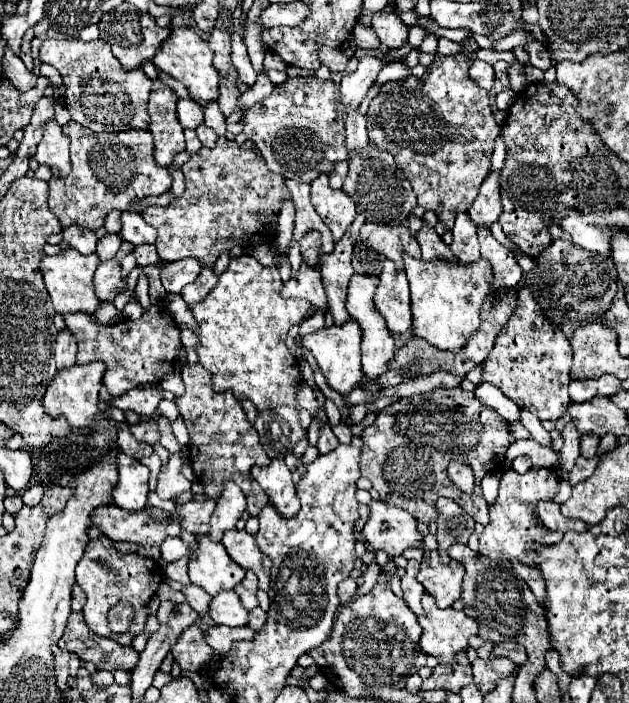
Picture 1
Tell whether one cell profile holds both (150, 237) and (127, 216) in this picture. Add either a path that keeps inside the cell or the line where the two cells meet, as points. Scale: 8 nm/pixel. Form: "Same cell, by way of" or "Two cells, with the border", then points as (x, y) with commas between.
Same cell, by way of (142, 226)

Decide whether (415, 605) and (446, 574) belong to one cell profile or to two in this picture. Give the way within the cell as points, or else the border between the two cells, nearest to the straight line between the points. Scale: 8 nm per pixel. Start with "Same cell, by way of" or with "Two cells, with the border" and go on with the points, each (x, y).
Two cells, with the border (421, 563), (419, 573), (416, 575), (416, 579), (420, 581), (420, 583), (424, 586), (425, 592)

